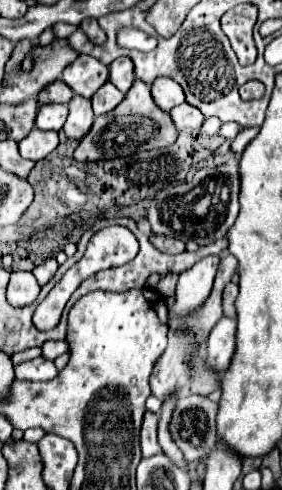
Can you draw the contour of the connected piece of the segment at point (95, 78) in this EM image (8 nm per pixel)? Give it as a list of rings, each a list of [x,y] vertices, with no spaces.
[[[79,55],[71,65],[63,69],[61,79],[73,89],[73,93],[91,99],[95,91],[109,79],[109,67],[91,55]]]

